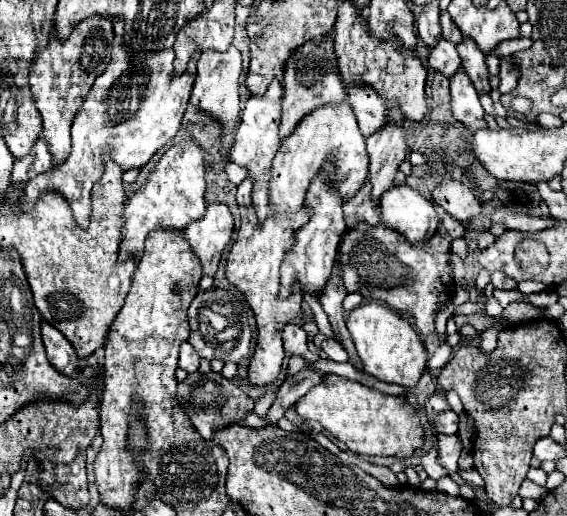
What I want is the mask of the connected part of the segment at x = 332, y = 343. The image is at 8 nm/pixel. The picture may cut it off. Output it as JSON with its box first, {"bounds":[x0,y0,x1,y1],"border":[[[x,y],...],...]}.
{"bounds":[321,339,349,363],"border":[[[325,339],[325,341],[321,343],[321,349],[327,353],[327,357],[329,357],[331,361],[337,361],[337,363],[345,363],[345,361],[349,361],[345,349],[343,349],[335,339]]]}

